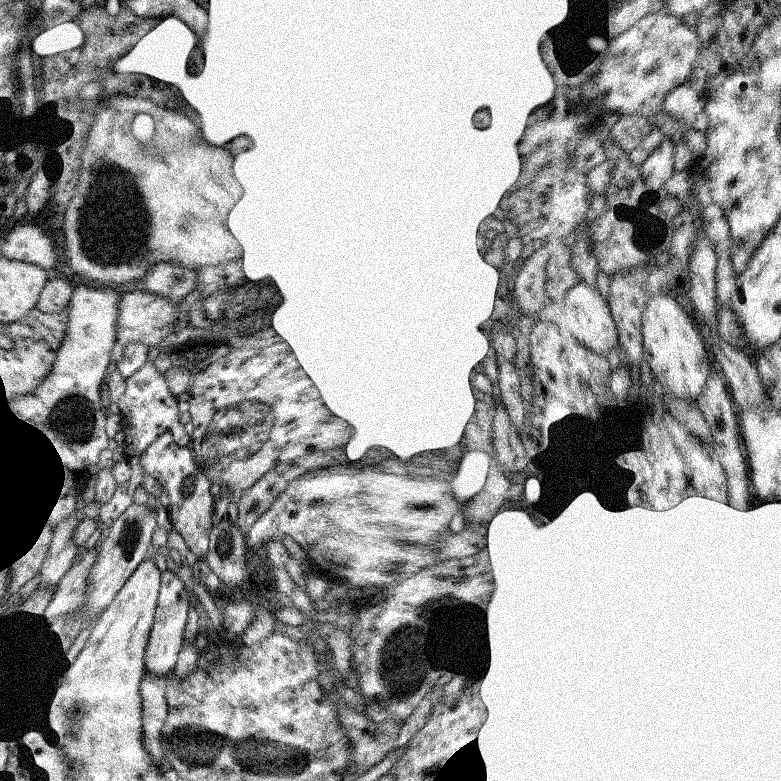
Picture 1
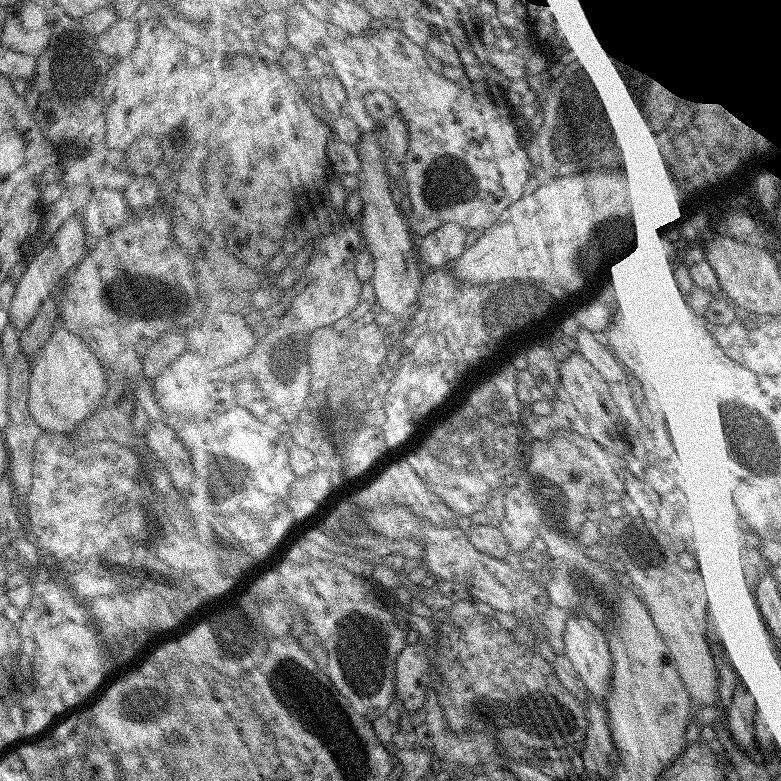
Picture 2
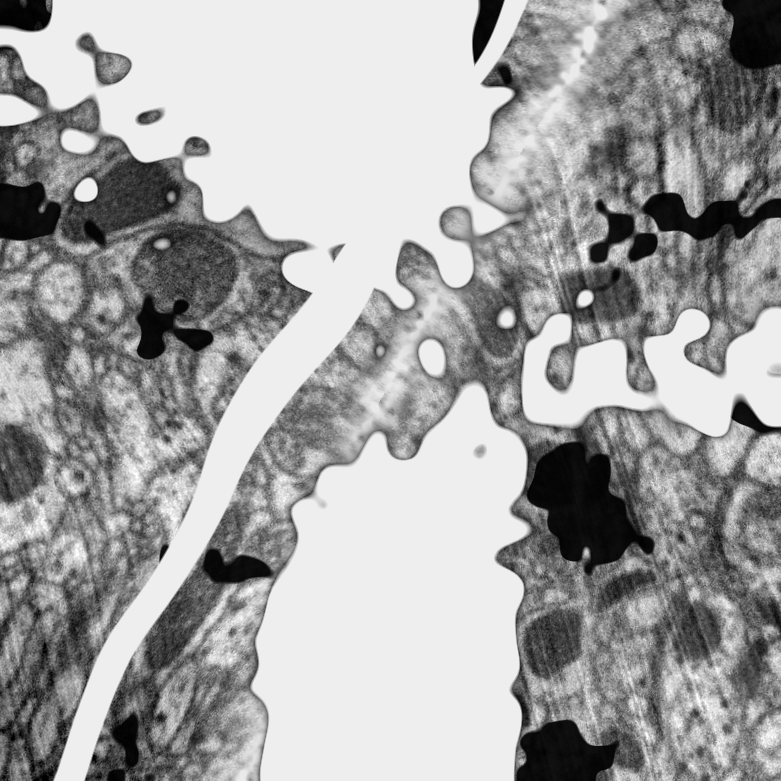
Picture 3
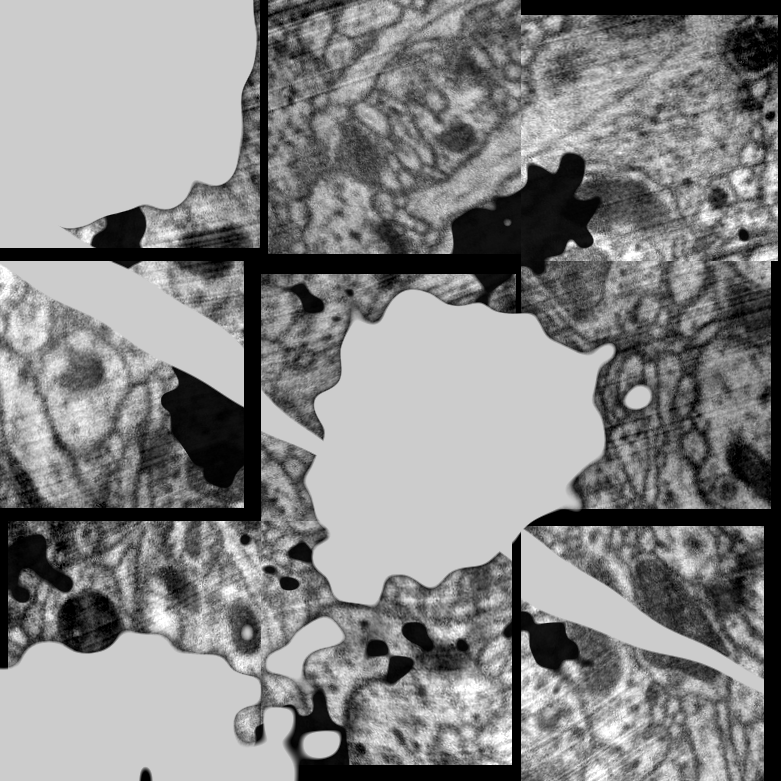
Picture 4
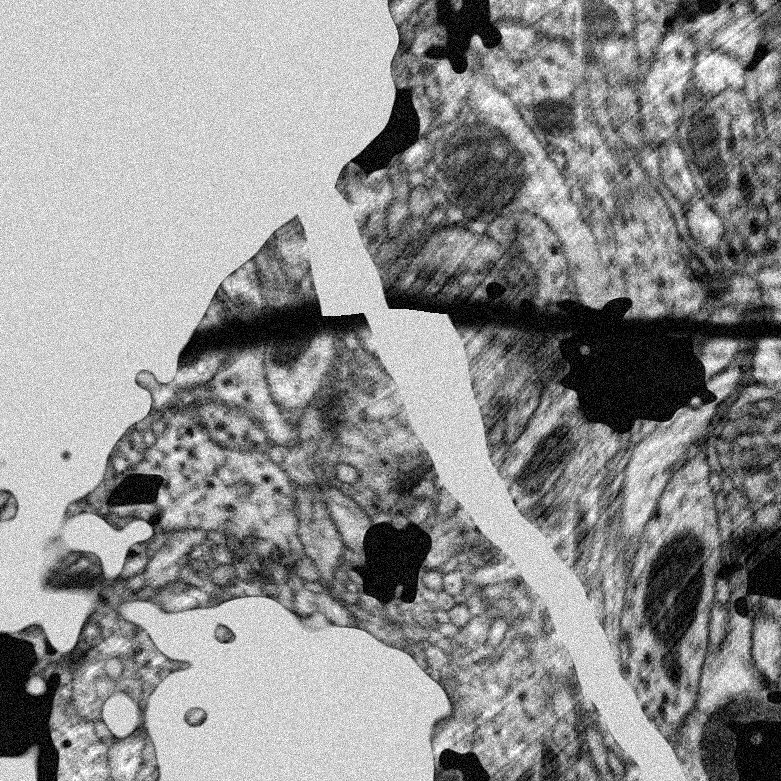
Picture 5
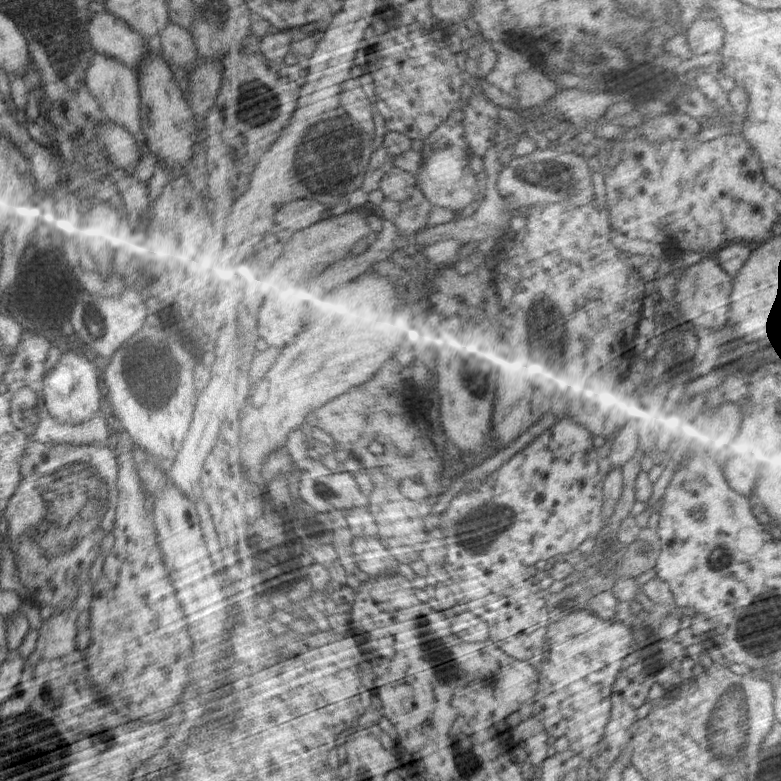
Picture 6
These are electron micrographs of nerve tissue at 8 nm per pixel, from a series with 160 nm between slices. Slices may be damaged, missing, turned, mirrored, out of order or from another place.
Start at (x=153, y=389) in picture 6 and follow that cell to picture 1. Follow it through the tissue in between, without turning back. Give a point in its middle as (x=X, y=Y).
(x=671, y=347)

